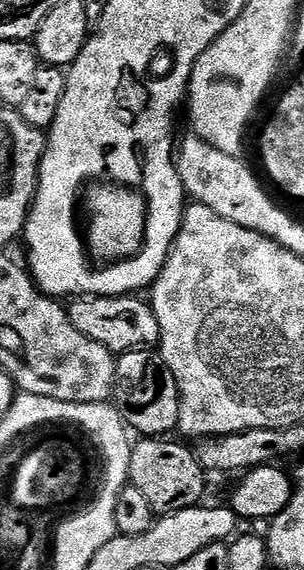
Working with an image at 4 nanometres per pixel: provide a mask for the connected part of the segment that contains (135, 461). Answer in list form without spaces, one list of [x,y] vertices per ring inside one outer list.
[[[141,437],[133,444],[129,482],[141,490],[154,516],[174,515],[183,509],[191,509],[202,502],[205,495],[207,472],[192,450],[181,443],[172,443],[169,437]]]

